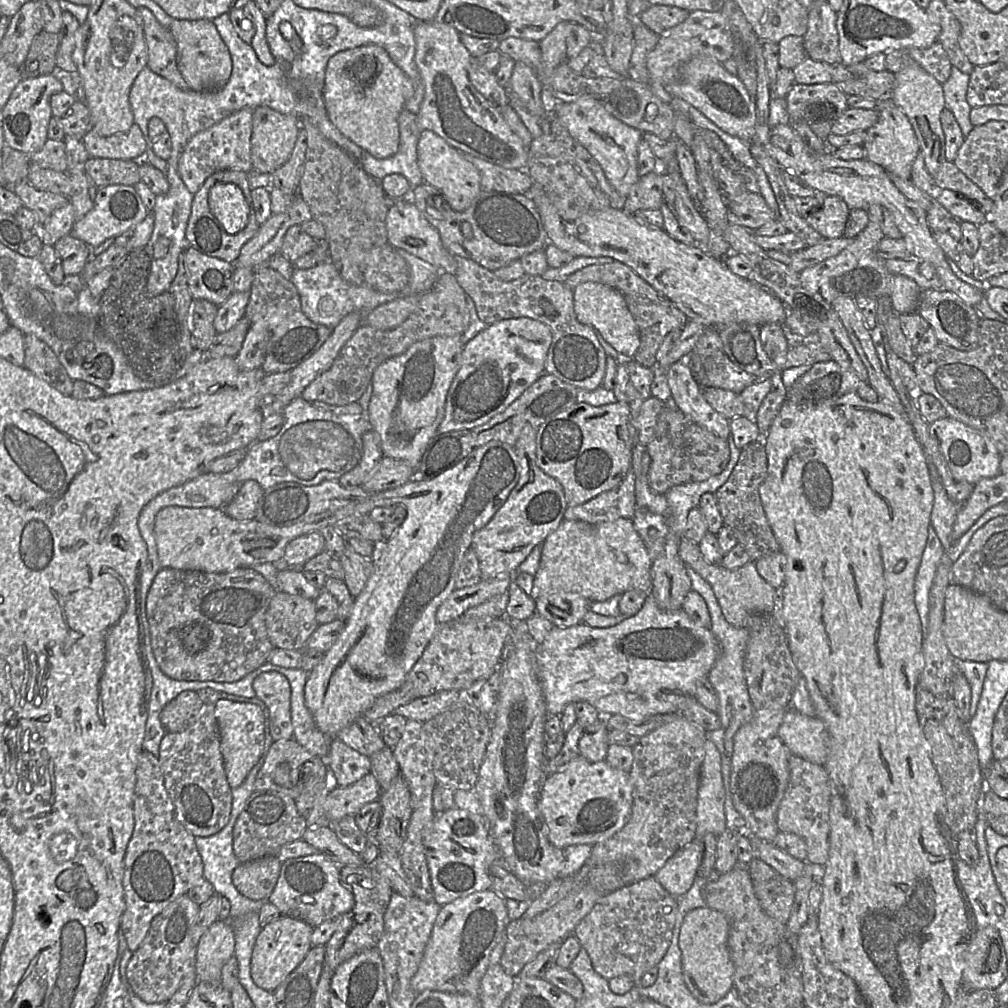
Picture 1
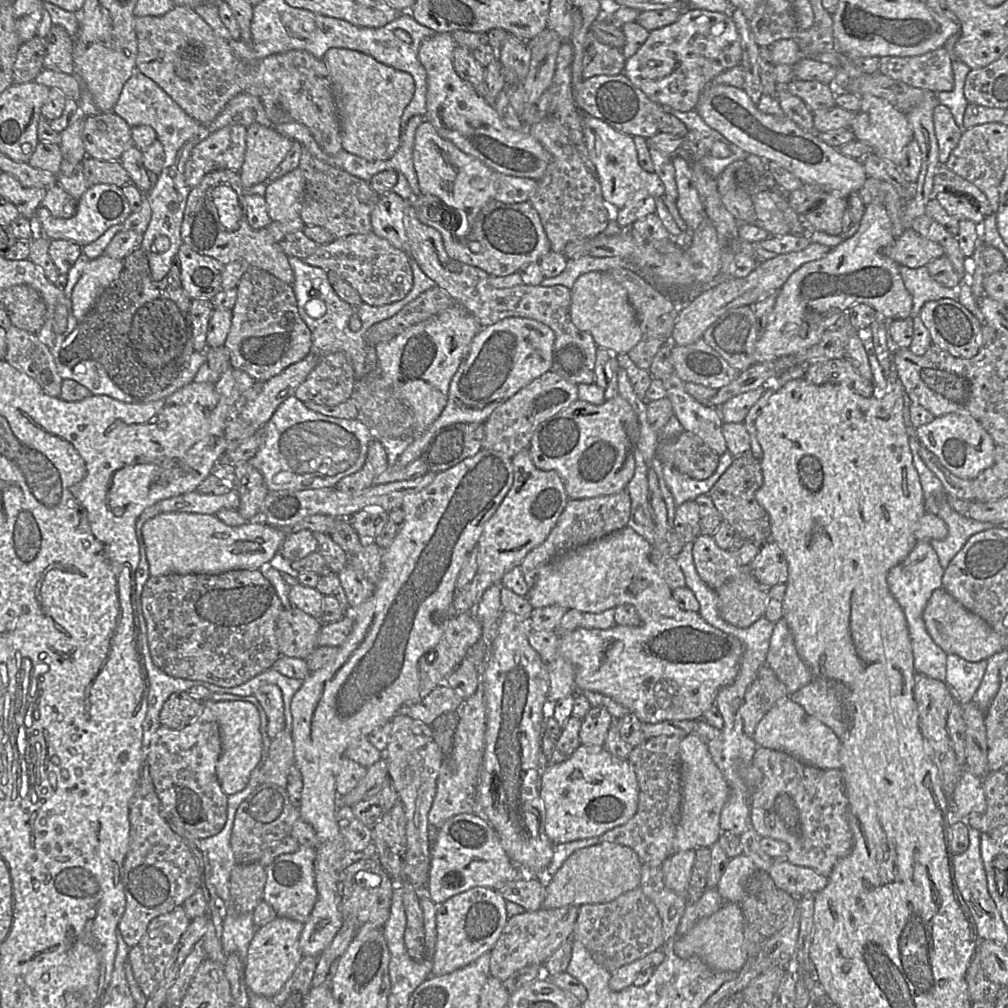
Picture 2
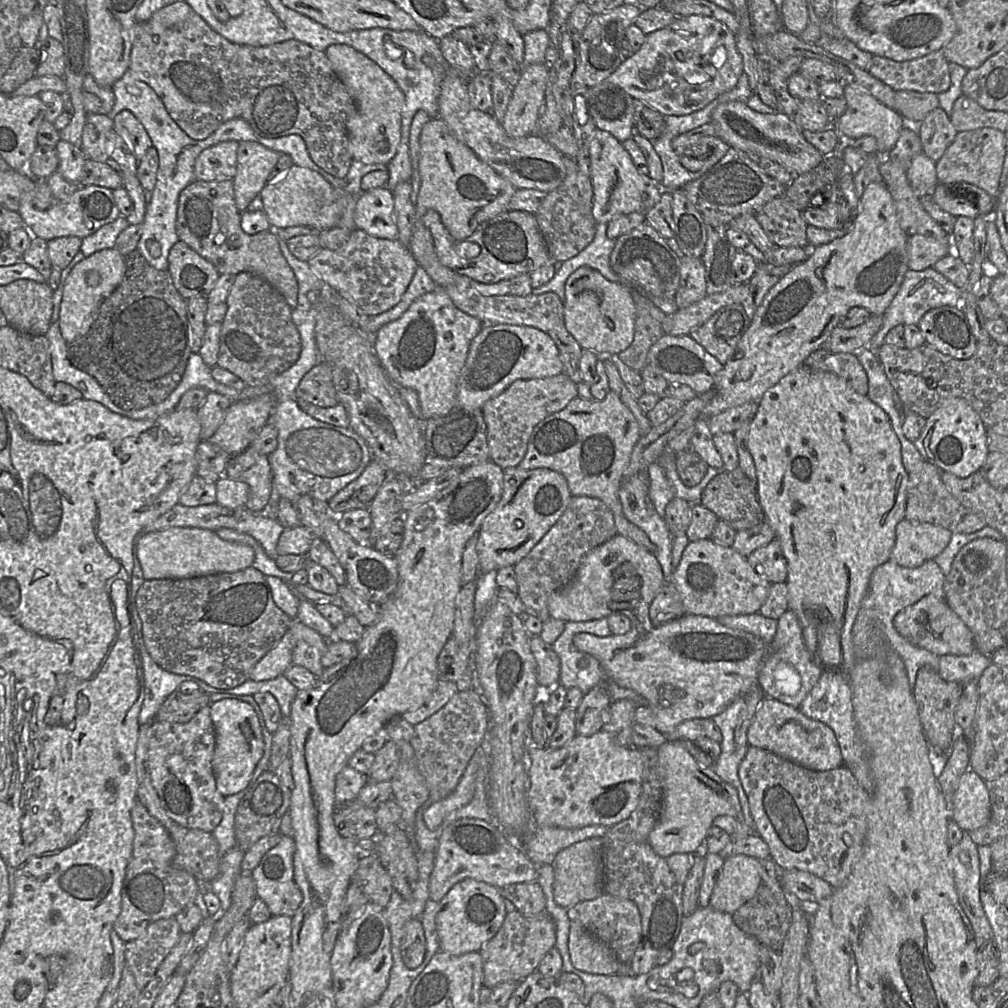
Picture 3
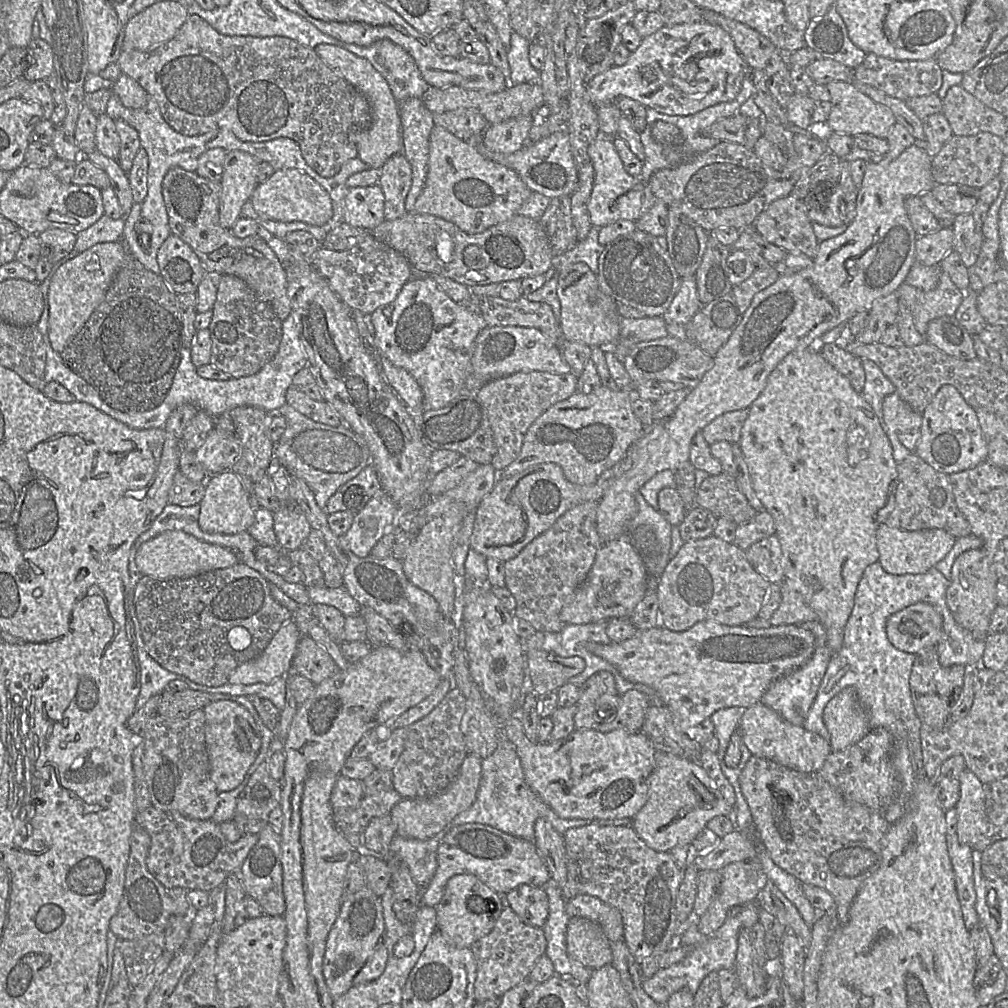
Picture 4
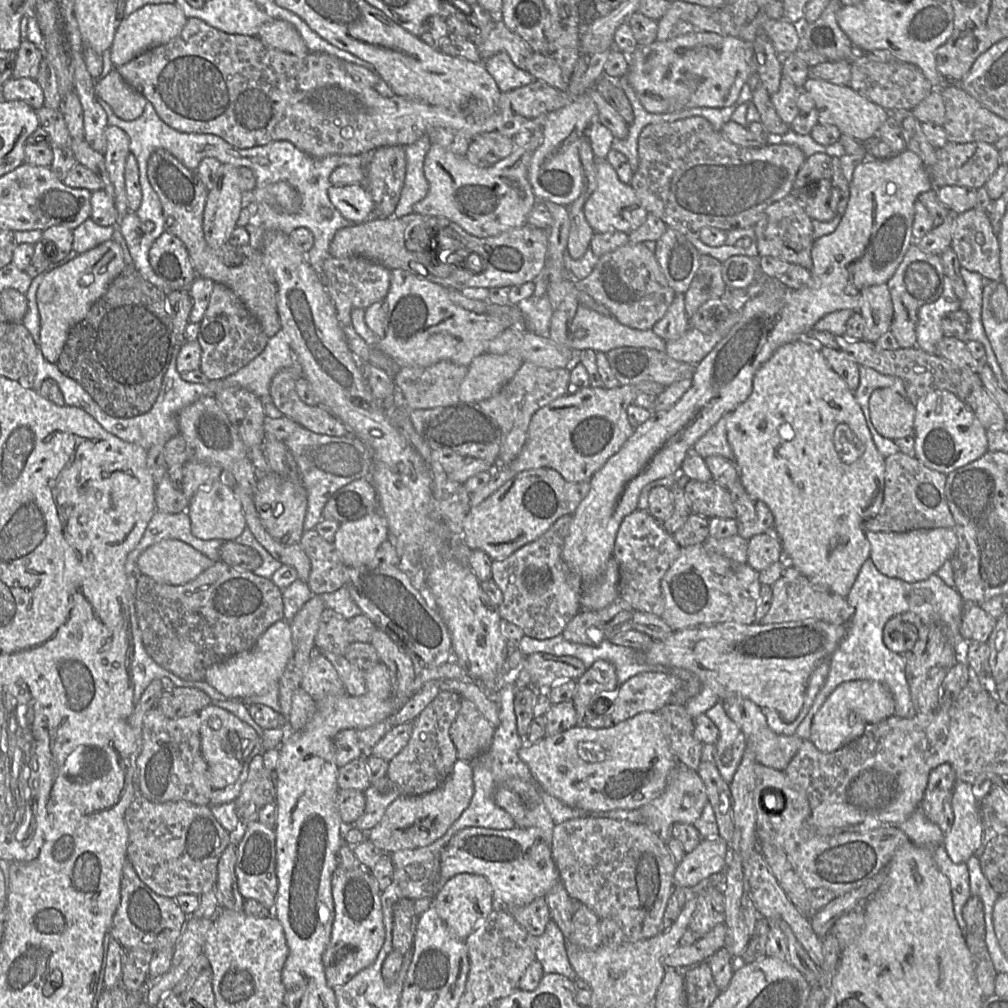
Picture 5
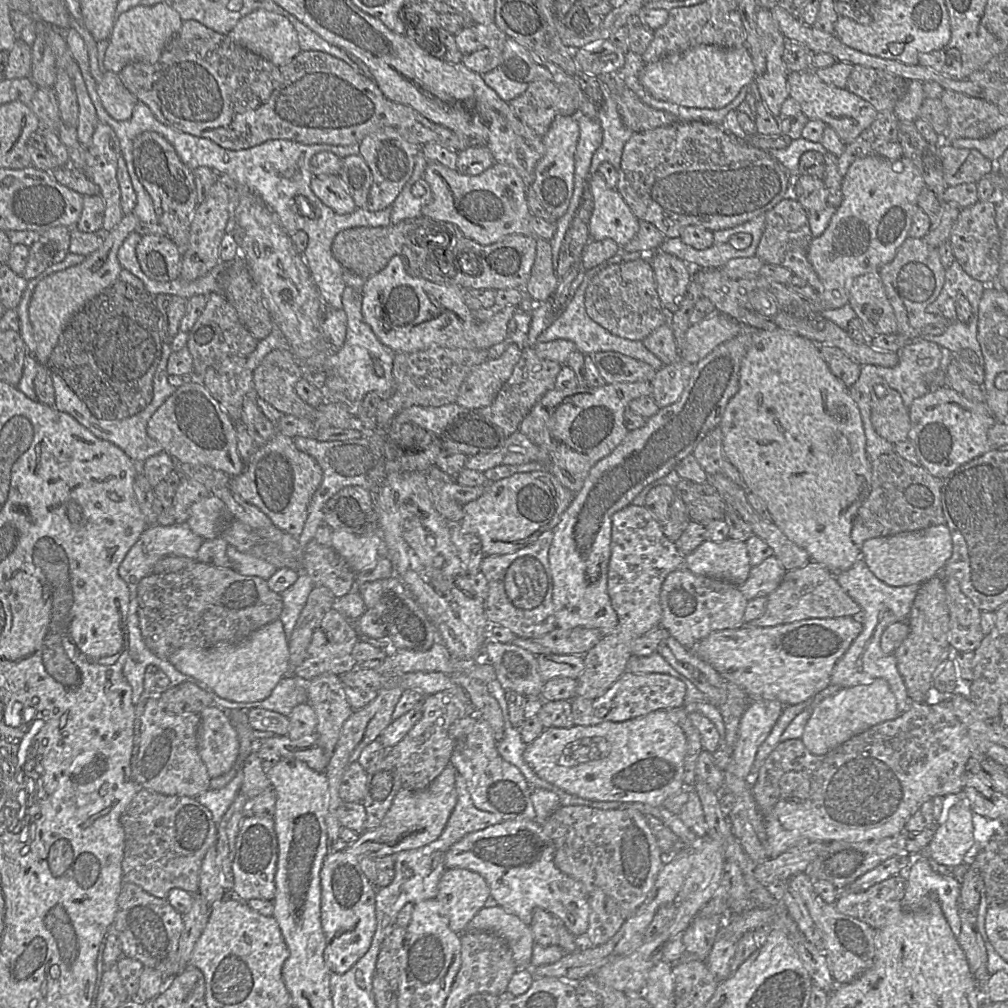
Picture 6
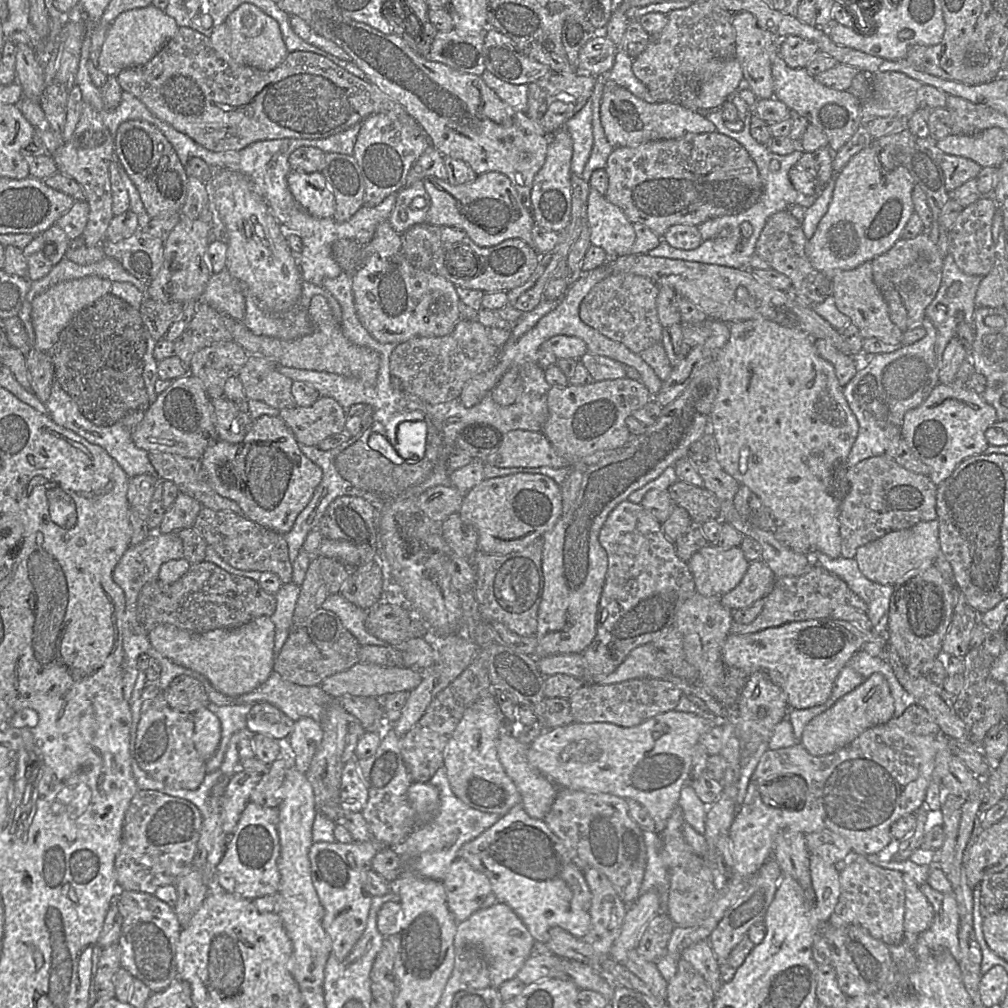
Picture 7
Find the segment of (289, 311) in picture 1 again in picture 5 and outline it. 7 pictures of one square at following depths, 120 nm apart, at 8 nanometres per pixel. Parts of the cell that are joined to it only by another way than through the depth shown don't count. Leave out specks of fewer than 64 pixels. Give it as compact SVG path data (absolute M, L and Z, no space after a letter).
M214 283L208 307L199 324L196 339L201 347L199 369L209 380L223 379L235 374L257 357L269 340L260 323L238 296L221 283Z

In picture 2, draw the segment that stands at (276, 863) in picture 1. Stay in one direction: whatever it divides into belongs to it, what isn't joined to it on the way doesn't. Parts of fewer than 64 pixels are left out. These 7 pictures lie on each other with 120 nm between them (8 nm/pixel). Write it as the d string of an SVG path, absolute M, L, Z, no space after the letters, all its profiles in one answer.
M258 862L236 864L230 875L231 904L238 913L253 913L263 900L267 880L265 867Z

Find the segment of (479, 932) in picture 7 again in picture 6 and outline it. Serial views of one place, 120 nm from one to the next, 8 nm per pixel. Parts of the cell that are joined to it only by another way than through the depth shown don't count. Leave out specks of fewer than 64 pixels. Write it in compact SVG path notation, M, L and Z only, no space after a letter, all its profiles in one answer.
M483 907L467 924L466 930L492 932L507 942L518 969L529 968L534 936L529 925L503 907Z

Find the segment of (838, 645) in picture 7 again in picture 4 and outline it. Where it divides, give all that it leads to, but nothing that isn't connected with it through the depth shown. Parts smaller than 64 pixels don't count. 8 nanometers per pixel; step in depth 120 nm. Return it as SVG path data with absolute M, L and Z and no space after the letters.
M703 620L684 631L672 631L659 624L647 630L637 630L637 632L631 638L622 642L601 644L598 642L588 641L585 643L585 648L594 655L612 664L618 670L620 675L626 680L632 683L641 683L652 688L659 696L662 704L664 704L670 710L677 731L683 732L685 734L685 730L700 724L707 718L710 718L711 715L719 709L728 707L740 707L745 709L761 702L763 695L773 682L801 667L812 657L815 651L815 636L810 630L803 628L801 625L795 624L785 624L778 626L772 625L769 628L751 628L747 625L728 626L713 620Z

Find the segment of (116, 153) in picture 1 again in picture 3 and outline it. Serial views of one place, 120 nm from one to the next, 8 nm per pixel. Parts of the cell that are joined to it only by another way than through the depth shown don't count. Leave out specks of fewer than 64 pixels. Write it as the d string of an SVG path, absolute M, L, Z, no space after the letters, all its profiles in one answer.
M86 113L81 149L87 158L109 162L113 146L114 122L110 115Z

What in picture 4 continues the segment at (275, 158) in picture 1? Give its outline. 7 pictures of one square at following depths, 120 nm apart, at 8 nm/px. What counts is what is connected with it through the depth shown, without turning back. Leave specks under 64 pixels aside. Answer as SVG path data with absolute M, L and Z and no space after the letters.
M232 150L227 152L223 174L220 180L219 224L231 230L241 217L241 209L249 201L253 191L259 184L257 171L260 161L253 155Z

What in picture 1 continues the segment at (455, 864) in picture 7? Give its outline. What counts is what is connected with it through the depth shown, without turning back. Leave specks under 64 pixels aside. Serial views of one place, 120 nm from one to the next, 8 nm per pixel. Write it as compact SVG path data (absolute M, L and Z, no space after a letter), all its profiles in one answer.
M492 889L441 906L422 960L411 979L414 992L432 990L478 998L482 978L490 966L490 954L509 922L506 900Z

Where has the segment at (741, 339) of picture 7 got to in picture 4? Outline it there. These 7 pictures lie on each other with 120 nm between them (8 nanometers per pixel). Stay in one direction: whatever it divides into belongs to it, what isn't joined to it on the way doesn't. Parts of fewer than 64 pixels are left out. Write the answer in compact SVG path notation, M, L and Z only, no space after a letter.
M813 347L789 353L770 373L764 390L749 407L749 414L742 427L739 444L757 498L761 501L763 509L767 510L774 520L775 535L778 537L782 549L784 580L790 582L793 588L803 596L806 603L817 613L819 622L826 631L831 652L837 652L843 643L844 629L854 606L859 581L867 566L879 561L876 542L877 530L884 524L895 507L898 472L891 442L872 406L863 398L861 393L853 389L849 380L828 363L818 349Z

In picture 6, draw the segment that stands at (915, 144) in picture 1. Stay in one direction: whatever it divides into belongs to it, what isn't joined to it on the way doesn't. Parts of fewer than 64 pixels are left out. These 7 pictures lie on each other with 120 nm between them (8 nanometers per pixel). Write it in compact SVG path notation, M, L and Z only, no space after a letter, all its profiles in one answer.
M815 70L789 72L787 75L789 97L795 99L801 106L801 113L808 119L820 120L833 128L841 141L848 145L862 131L870 128L878 112L867 101L850 92L847 88L837 88L823 82Z

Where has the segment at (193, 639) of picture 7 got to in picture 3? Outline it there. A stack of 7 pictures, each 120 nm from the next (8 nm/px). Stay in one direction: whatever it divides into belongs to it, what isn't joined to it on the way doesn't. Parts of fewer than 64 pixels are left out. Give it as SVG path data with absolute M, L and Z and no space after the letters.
M286 632L277 645L255 664L249 674L249 680L271 680L283 675L292 665L292 651L290 633Z

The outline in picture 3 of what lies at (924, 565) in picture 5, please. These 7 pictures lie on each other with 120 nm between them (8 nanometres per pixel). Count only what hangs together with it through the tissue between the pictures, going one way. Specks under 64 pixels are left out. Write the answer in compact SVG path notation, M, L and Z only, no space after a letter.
M903 519L896 526L890 560L907 568L919 567L938 556L949 544L952 534L940 525Z

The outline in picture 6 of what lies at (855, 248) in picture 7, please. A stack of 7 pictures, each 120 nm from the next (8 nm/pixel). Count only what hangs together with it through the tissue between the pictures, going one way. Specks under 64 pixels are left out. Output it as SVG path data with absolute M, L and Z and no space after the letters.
M874 153L855 160L842 178L843 200L831 217L829 225L818 237L813 238L807 258L823 284L823 292L813 302L817 309L836 309L849 302L851 282L864 274L878 272L895 257L901 244L909 237L913 216L918 208L918 196L925 182L911 160L902 156L888 160Z

